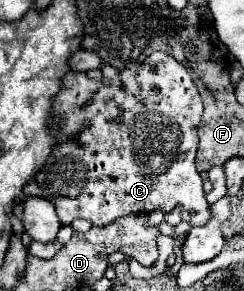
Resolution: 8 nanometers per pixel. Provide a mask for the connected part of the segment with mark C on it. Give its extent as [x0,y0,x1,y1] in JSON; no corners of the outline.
[36,52,210,226]

